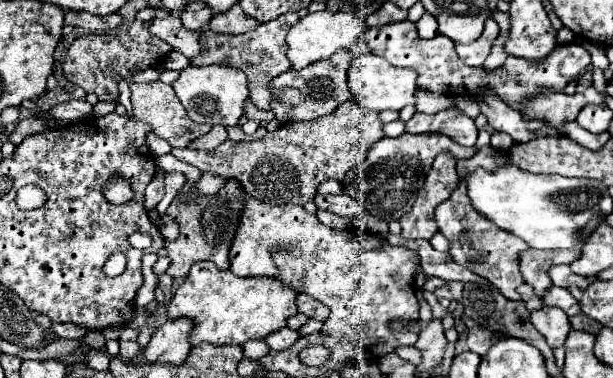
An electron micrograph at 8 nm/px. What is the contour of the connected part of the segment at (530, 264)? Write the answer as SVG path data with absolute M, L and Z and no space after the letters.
M579 242L569 250L525 250L519 256L519 270L523 280L535 290L537 296L543 296L551 280L547 276L547 270L555 264L563 262L575 262L581 256L583 243Z

